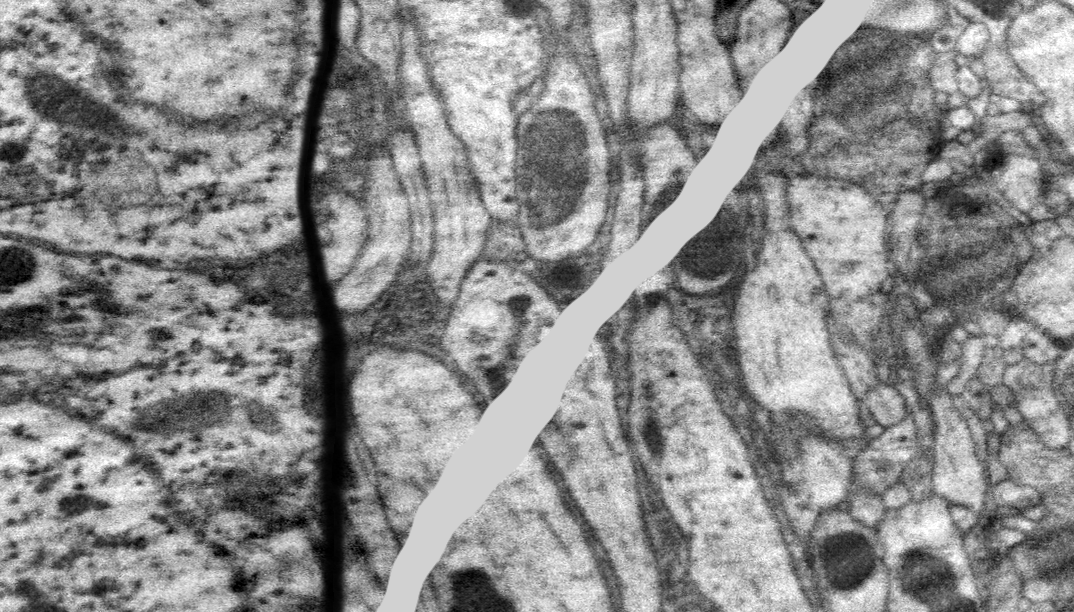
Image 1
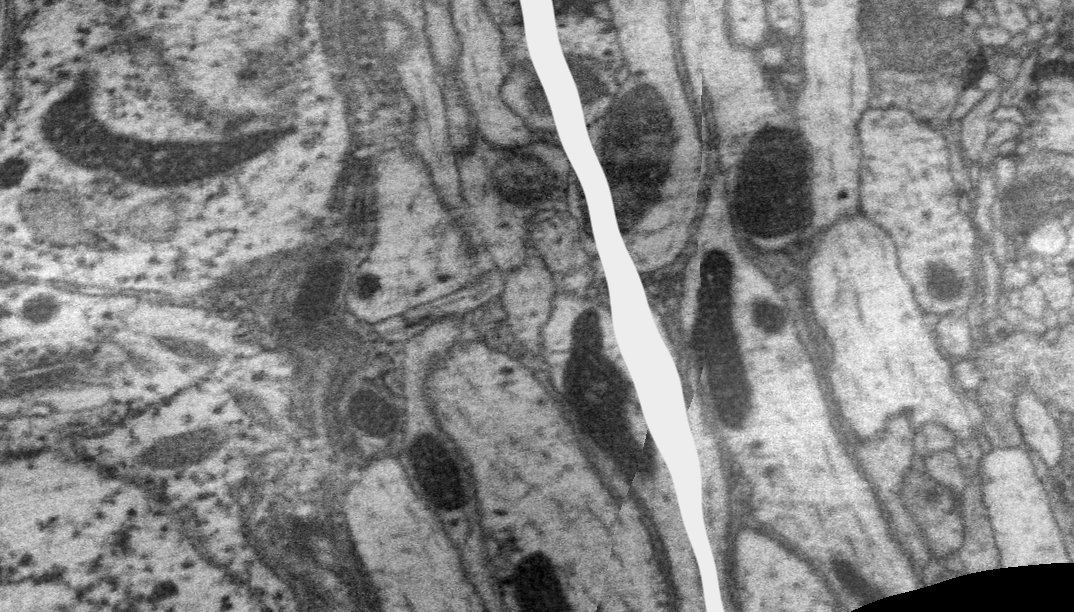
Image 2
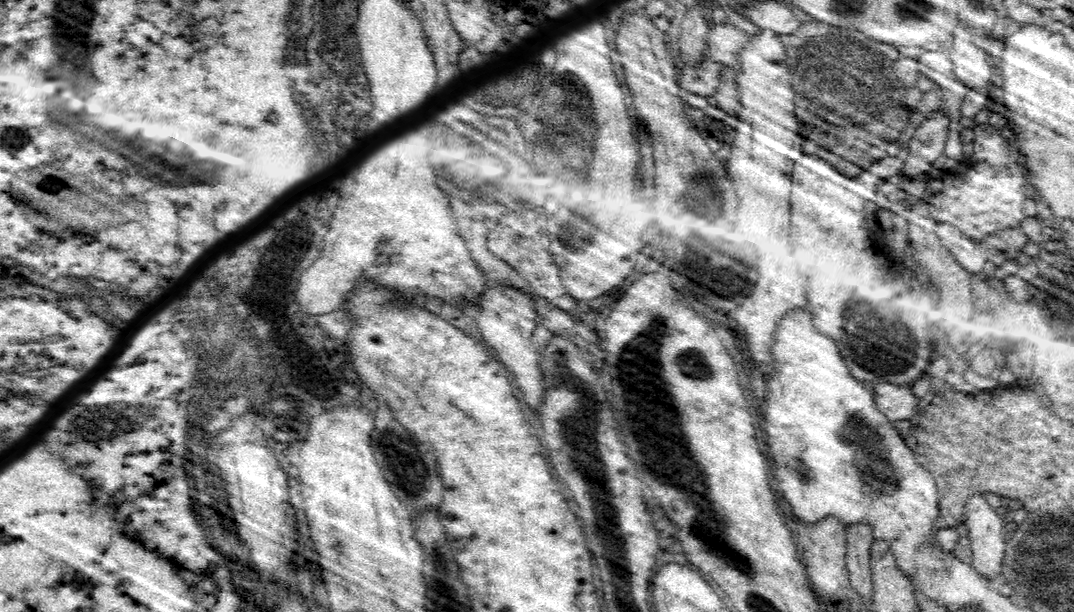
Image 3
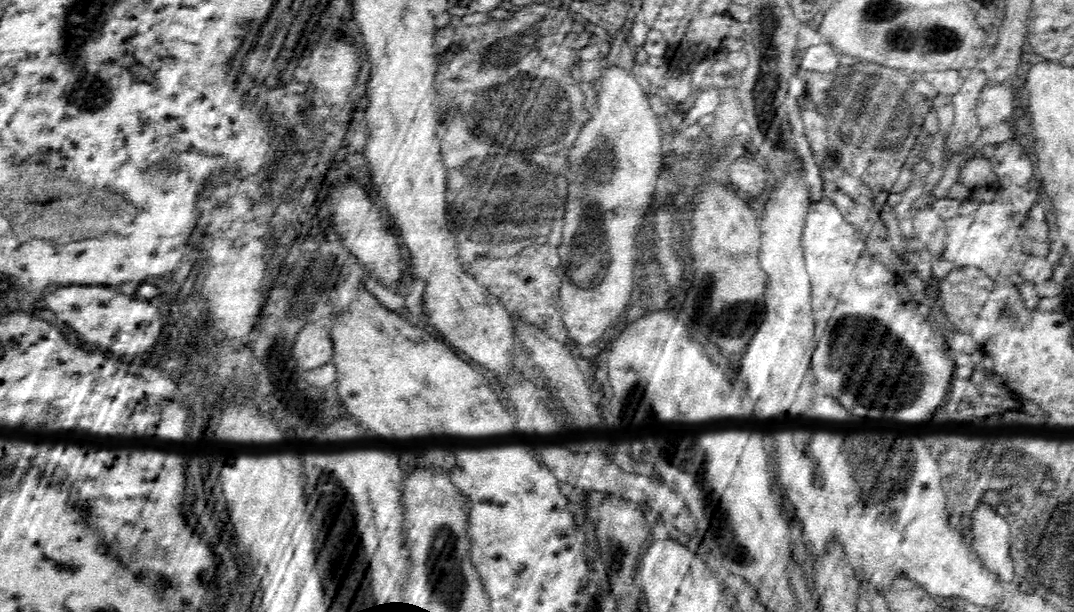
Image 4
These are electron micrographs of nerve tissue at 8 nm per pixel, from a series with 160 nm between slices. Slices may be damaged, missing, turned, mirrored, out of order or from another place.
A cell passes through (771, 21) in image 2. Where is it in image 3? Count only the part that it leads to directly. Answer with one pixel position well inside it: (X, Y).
(770, 14)

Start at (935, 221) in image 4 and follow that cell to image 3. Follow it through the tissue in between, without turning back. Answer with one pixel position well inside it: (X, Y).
(951, 284)

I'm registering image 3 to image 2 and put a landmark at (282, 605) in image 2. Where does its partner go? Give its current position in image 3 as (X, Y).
(237, 582)

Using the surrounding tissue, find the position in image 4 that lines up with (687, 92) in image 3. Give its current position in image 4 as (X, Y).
(711, 123)

